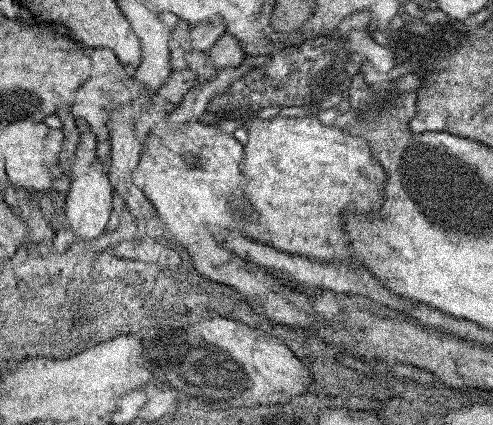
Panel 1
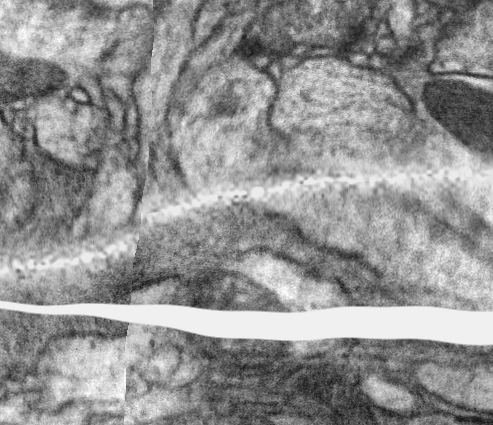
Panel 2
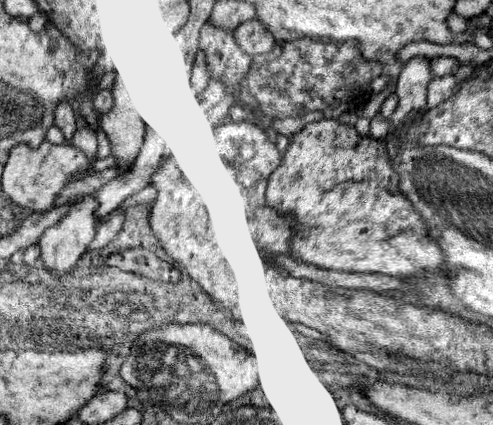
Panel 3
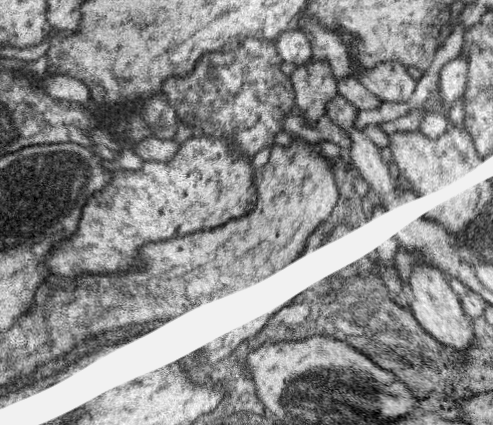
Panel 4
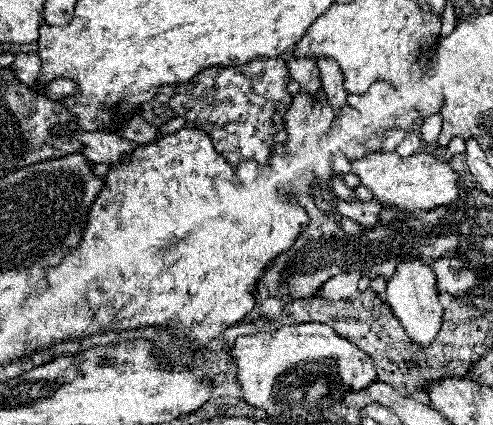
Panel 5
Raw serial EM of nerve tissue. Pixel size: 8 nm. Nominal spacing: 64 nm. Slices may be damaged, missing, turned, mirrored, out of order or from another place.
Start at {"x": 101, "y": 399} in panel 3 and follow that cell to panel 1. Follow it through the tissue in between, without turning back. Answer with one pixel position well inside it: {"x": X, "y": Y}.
{"x": 129, "y": 407}

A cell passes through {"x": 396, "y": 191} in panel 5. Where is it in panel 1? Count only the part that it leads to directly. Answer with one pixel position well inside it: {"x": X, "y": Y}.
{"x": 30, "y": 147}

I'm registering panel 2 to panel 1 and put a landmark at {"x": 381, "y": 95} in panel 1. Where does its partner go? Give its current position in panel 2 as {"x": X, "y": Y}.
{"x": 403, "y": 42}

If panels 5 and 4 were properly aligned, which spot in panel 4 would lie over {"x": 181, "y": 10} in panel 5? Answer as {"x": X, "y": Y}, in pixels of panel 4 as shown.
{"x": 180, "y": 0}

